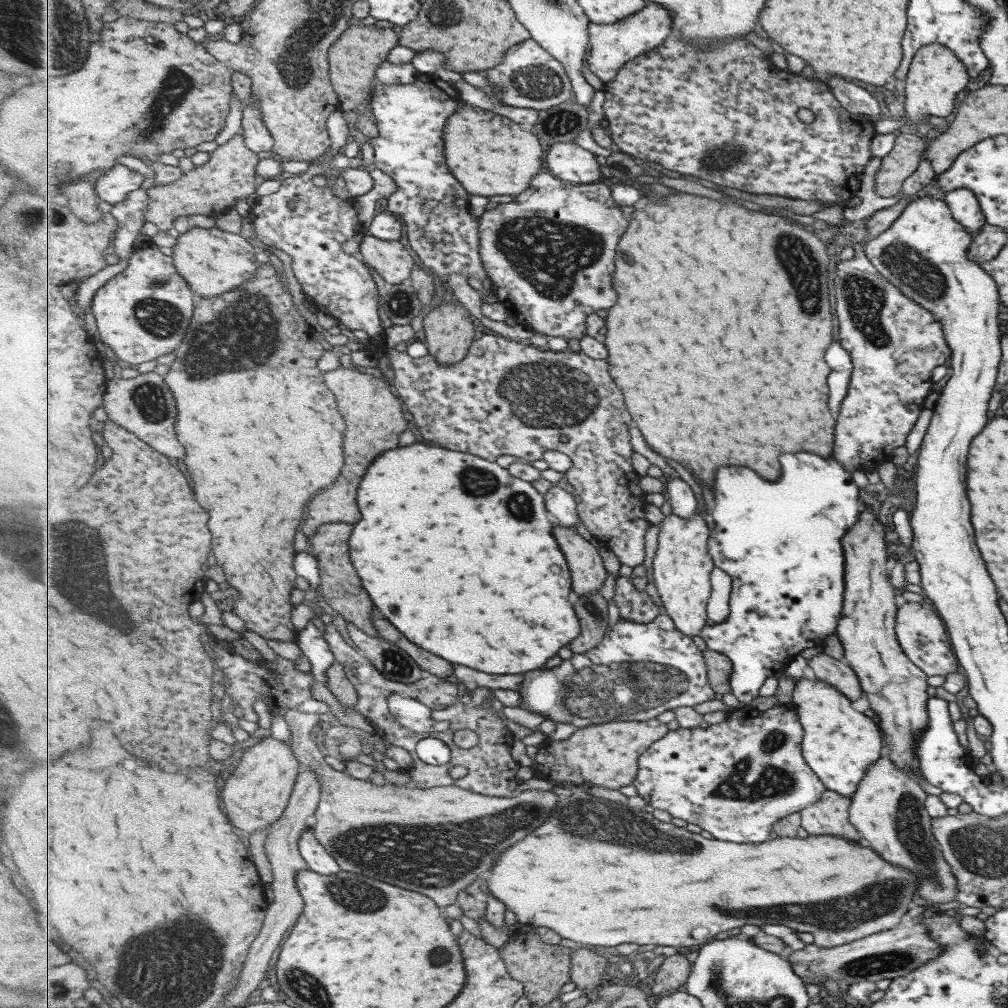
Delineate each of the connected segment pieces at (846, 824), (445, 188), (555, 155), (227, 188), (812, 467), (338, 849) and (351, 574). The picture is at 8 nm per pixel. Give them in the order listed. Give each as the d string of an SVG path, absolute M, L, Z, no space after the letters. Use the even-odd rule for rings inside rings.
M827 790L820 800L801 812L803 828L812 836L840 836L860 842L860 833L849 820L851 806L851 797Z
M420 73L417 77L416 82L412 84L398 84L398 86L384 86L384 84L377 84L376 91L372 98L372 114L378 122L379 129L381 130L380 136L375 139L370 140L374 150L375 150L375 163L374 165L379 169L384 169L387 173L390 173L398 184L398 191L388 199L384 206L394 214L402 216L404 222L406 222L407 233L409 238L409 243L411 247L417 252L421 260L426 264L431 272L434 272L435 276L439 276L444 280L444 284L448 287L450 292L454 292L452 286L450 286L450 278L452 274L462 274L462 276L469 277L473 276L480 281L488 280L489 272L486 270L484 259L481 255L481 216L476 216L472 213L472 208L470 208L470 202L472 202L472 193L466 189L452 172L450 164L448 164L448 156L446 156L446 126L448 126L448 120L462 108L462 88L458 88L458 84L450 83L450 80L442 80L442 76L436 76L434 74L424 74Z
M558 142L546 158L546 169L558 178L578 185L599 183L608 179L598 155L576 142Z
M237 134L225 145L220 146L210 154L211 159L205 165L184 174L178 182L166 186L153 186L147 190L150 196L146 219L156 224L161 230L174 228L178 216L192 216L206 214L218 216L224 214L228 208L236 206L238 200L247 199L256 194L259 186L258 164L261 163L257 152L246 144L244 134Z
M802 452L800 456L798 454L786 454L786 456L782 456L782 464L784 464L786 472L784 472L782 480L778 480L778 482L764 480L752 468L722 468L722 472L718 472L718 490L716 490L716 504L713 511L716 530L710 538L710 553L714 555L714 562L717 566L732 576L734 592L731 600L731 616L728 618L728 622L706 626L700 636L706 640L708 649L724 654L734 662L735 672L730 678L730 682L732 682L731 693L743 704L743 708L750 707L752 700L761 696L762 687L768 679L780 676L786 671L789 660L798 656L802 650L820 644L820 642L808 642L808 640L824 640L828 634L832 634L840 626L845 575L844 547L842 547L841 542L844 534L858 523L858 516L864 508L864 504L860 500L860 492L850 478L851 474L848 474L845 466L838 462L834 456L824 460L824 458L820 458L816 454L808 454L808 452Z
M290 707L286 717L294 734L292 744L294 753L305 767L320 773L324 783L321 806L317 810L315 820L311 822L311 828L317 833L318 840L322 840L322 844L326 844L326 848L330 848L330 852L338 856L338 862L342 864L344 870L386 880L388 884L398 884L402 888L418 890L434 898L442 907L457 904L461 892L470 889L470 886L473 886L484 872L492 870L490 864L496 864L496 860L502 856L502 852L506 852L506 848L518 844L528 834L538 830L552 814L555 814L560 803L561 794L554 789L530 789L522 791L515 797L499 797L474 792L460 785L414 788L387 783L378 786L369 779L354 778L326 763L326 756L322 754L318 742L312 736L314 726L323 724L319 714ZM380 838L384 838L384 846L378 842Z
M326 524L326 528L320 528L320 532L316 534L314 550L320 558L320 568L322 569L321 589L325 594L326 602L332 605L346 621L357 624L370 636L380 637L381 633L372 618L376 604L372 600L372 596L368 594L368 590L364 590L362 578L352 564L352 556L350 556L352 532L354 532L354 524Z

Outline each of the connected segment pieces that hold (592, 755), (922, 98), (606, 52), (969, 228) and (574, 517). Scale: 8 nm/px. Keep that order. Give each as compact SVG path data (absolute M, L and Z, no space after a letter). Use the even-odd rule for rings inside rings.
M662 720L612 721L582 727L564 741L547 741L539 748L534 766L539 778L554 783L574 782L577 785L602 786L619 791L635 784L641 771L641 756L671 728Z
M928 44L920 48L913 57L904 83L906 101L904 102L905 114L912 122L925 122L928 116L946 118L954 112L954 102L958 92L973 86L973 81L968 76L962 60L958 59L948 48L938 44Z
M648 3L647 7L618 24L598 24L592 22L590 24L590 36L593 37L593 49L591 56L588 58L591 70L602 80L607 83L613 83L621 74L622 68L630 62L636 60L638 56L648 55L648 52L654 51L656 48L662 47L672 36L674 32L674 16L670 12L670 8L666 8L664 4Z
M957 189L948 192L944 202L950 208L954 220L964 226L964 230L974 237L986 224L986 218L976 196L969 189Z
M555 485L545 496L549 511L558 518L560 525L575 530L582 518L579 511L579 504L576 502L574 495L575 493L570 493L568 490Z

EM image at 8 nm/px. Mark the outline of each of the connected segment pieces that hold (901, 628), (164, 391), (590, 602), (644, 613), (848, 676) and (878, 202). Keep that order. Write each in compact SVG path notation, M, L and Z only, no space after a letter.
M905 602L900 605L895 630L907 658L927 676L946 677L961 671L946 626L930 603Z
M151 371L140 374L133 379L113 378L108 381L104 408L109 419L136 433L142 440L151 444L162 454L176 458L186 458L186 446L178 440L176 432L178 423L178 402L168 386L165 375Z
M594 592L578 602L578 616L582 616L582 636L572 644L574 654L586 654L599 647L610 627L608 600Z
M632 575L617 578L614 600L623 618L640 622L640 624L650 624L662 614L662 608L654 603L654 597L648 594L646 589L636 588L634 577Z
M820 652L814 657L807 662L812 677L832 684L849 697L851 701L858 700L862 696L861 684L857 674L850 666L835 660L824 652Z
M882 158L870 159L870 168L866 168L866 176L862 176L862 192L858 192L861 203L855 207L843 208L842 212L847 222L861 220L871 216L874 212L890 207L896 204L904 197L904 192L901 191L897 196L890 198L882 198L878 196L876 189L876 172L880 169Z

